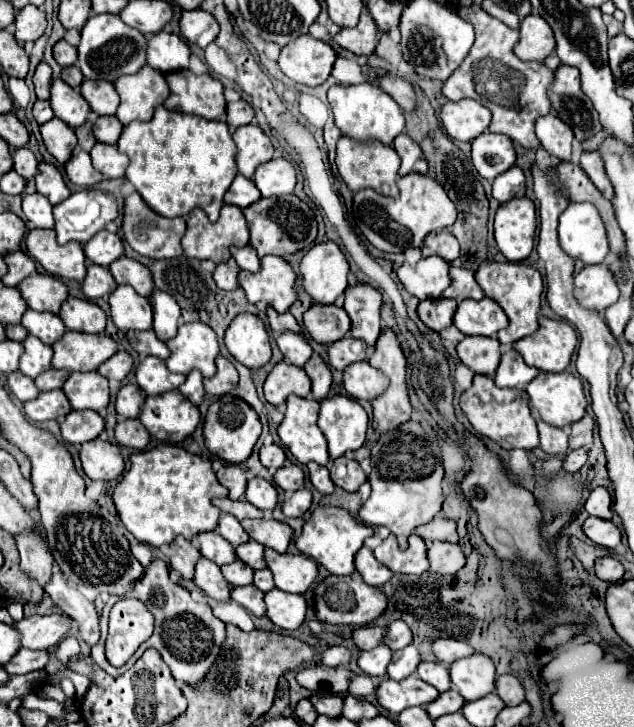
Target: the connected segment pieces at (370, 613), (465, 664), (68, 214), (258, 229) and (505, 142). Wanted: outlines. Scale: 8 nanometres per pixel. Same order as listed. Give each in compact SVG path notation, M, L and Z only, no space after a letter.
M352 573L348 577L330 575L324 581L320 581L314 589L316 615L320 621L330 623L330 625L354 625L354 627L368 625L384 613L386 605L388 605L388 601L386 601L384 593L378 587L366 585L364 579L360 577L360 573Z
M474 653L470 657L458 659L452 669L452 685L466 701L476 701L492 691L496 691L496 667L486 655Z
M92 187L72 193L54 207L58 243L86 243L118 217L118 203L106 191Z
M296 195L258 199L244 209L246 221L250 225L250 245L258 251L258 257L266 255L290 255L304 247L310 247L316 239L316 217L314 211L300 201Z
M486 131L472 141L472 163L488 181L494 181L496 175L508 171L514 161L516 153L512 141L504 135L492 135Z

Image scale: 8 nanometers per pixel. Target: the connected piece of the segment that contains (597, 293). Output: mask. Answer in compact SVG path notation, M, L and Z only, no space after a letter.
M606 263L600 265L586 265L574 277L574 297L584 309L590 311L606 311L612 303L618 301L618 287L614 281L612 271Z

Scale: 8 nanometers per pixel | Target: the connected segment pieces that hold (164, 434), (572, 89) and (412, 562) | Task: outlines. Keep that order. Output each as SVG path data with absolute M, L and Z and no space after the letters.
M170 391L146 397L140 421L158 441L180 445L200 423L200 411L180 391Z
M560 65L554 71L552 89L548 89L548 99L552 111L556 111L558 117L570 125L578 141L584 141L590 135L602 131L592 101L580 89L580 73L576 73L576 69Z
M388 535L376 549L374 555L380 563L388 565L388 569L392 569L394 573L414 573L414 575L422 575L424 571L430 569L428 565L428 555L426 555L428 547L424 543L422 537L412 535L410 537L410 547L406 551L402 551L398 547L398 541L394 535Z

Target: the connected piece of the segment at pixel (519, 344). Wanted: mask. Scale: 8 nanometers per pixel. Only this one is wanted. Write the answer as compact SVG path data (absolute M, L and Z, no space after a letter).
M540 317L538 323L540 327L532 337L522 337L520 341L514 341L512 347L528 365L542 371L560 373L568 367L576 349L576 331L572 325L558 319Z

